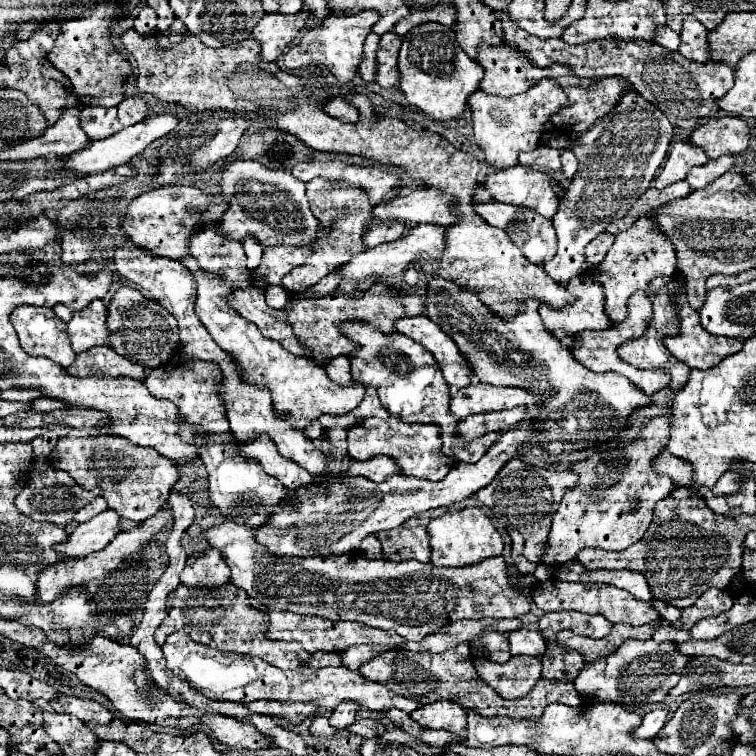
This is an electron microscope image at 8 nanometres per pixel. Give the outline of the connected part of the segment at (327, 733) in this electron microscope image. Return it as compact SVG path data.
M325 716L315 718L309 730L311 730L311 734L313 734L313 736L321 736L321 738L333 738L333 736L335 736L335 732L337 732L335 728L331 728L331 724L329 724L329 720L327 720Z

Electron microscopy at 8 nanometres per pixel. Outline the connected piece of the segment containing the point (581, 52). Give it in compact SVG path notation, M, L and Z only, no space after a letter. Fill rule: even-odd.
M495 12L495 18L503 24L503 36L507 44L519 46L525 50L529 60L533 60L539 68L551 66L555 62L569 66L577 76L621 76L629 80L629 84L647 100L653 102L673 126L693 130L699 120L713 118L719 112L717 100L727 94L729 88L733 88L735 70L719 64L719 62L707 62L697 64L687 58L683 58L679 52L669 52L657 44L651 42L625 42L615 40L613 44L601 44L601 42L587 42L579 46L569 46L561 38L553 40L541 40L537 36L531 36L529 32L521 30L513 20L509 20L509 14Z

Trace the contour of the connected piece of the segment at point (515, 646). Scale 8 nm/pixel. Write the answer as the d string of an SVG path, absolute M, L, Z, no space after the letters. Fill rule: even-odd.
M529 624L509 632L509 642L511 642L511 654L513 656L525 654L525 656L537 656L539 658L545 652L543 636L539 634L537 628L529 630Z

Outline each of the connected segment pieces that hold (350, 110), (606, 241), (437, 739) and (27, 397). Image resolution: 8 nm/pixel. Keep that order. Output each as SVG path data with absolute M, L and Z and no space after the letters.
M337 96L337 98L329 100L329 102L325 102L323 110L329 116L335 116L335 118L339 118L343 122L357 122L359 120L359 110L353 104L349 104L343 96Z
M605 232L599 234L595 240L591 240L587 244L587 248L585 248L585 262L587 262L587 266L597 266L605 258L605 254L609 252L611 244L613 244L613 236L605 234Z
M425 730L421 740L433 748L443 748L447 742L451 742L455 736L445 732L445 730Z
M11 388L11 390L3 390L1 398L5 398L7 402L31 402L35 398L39 398L39 390L25 390L25 388Z

